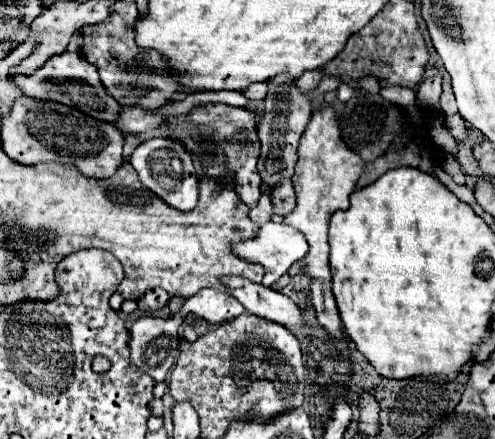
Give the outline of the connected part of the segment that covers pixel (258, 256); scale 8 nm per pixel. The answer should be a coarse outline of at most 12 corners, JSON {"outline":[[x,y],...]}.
{"outline":[[268,221],[230,251],[278,281],[308,253],[304,235]]}

